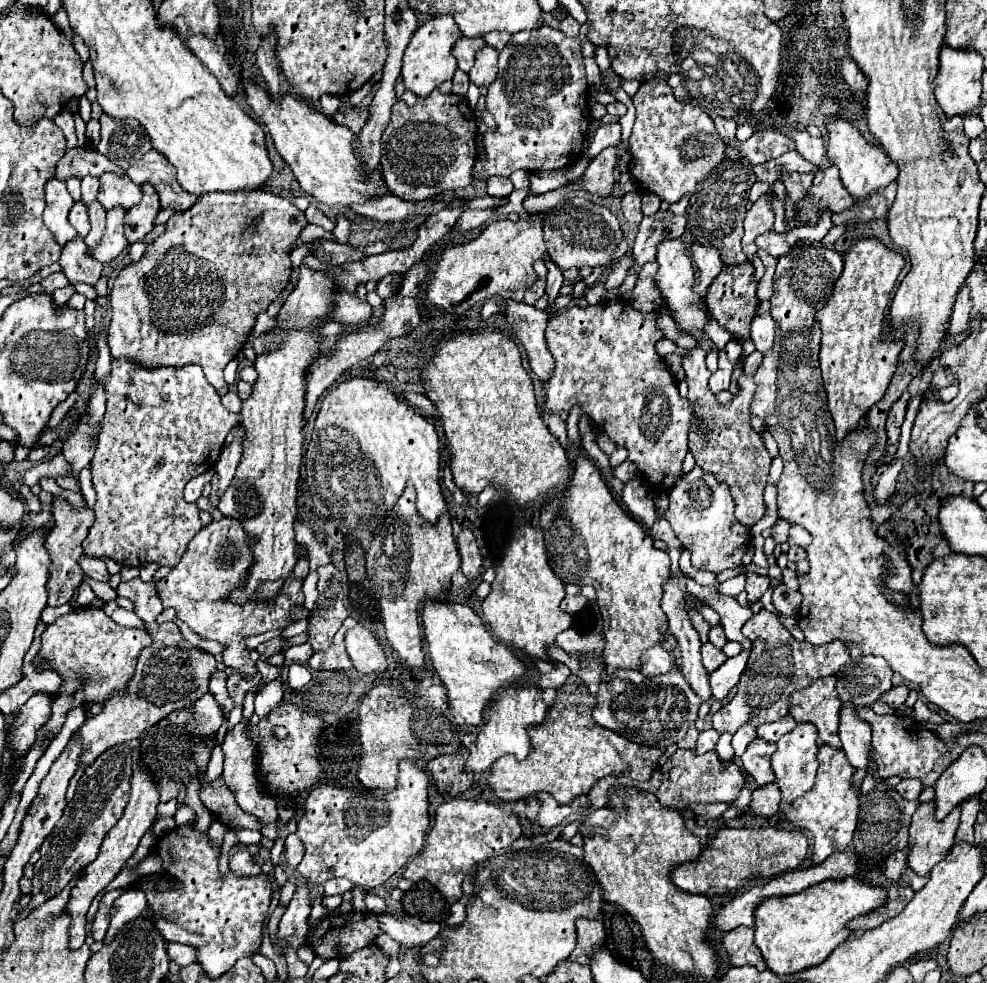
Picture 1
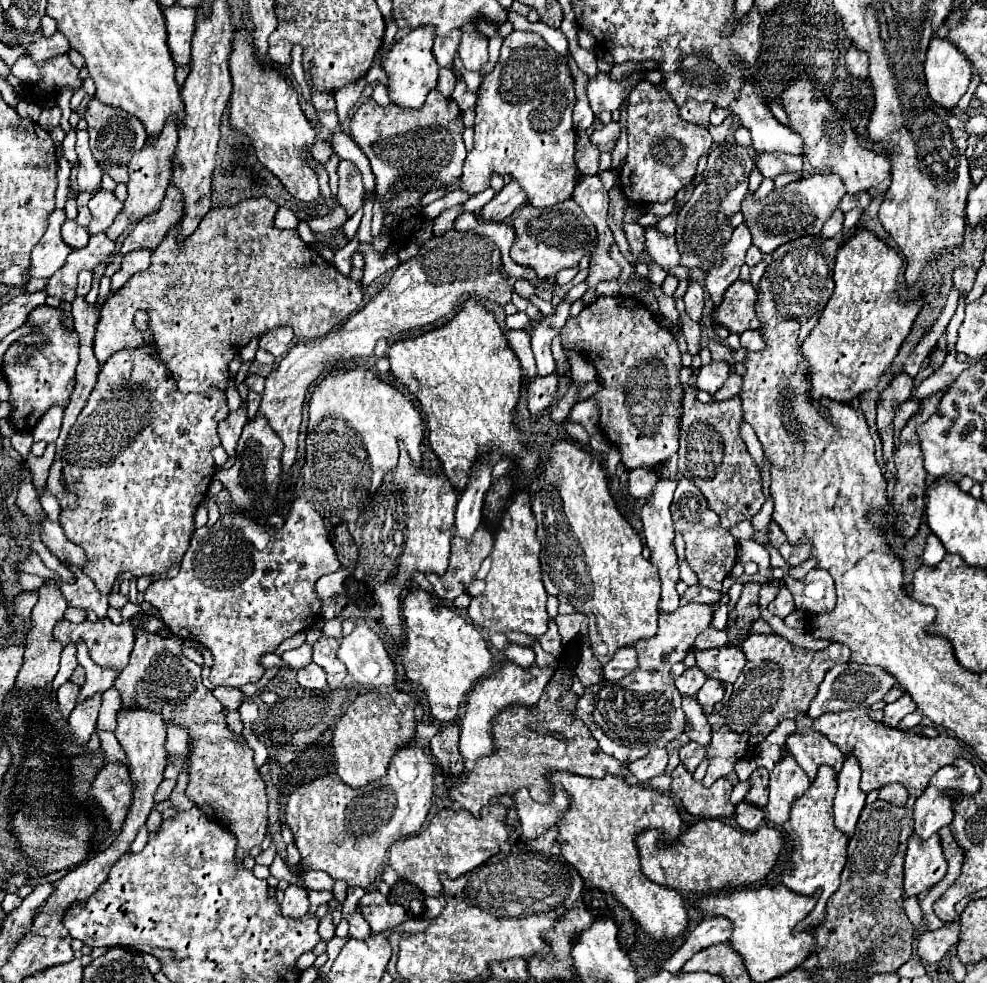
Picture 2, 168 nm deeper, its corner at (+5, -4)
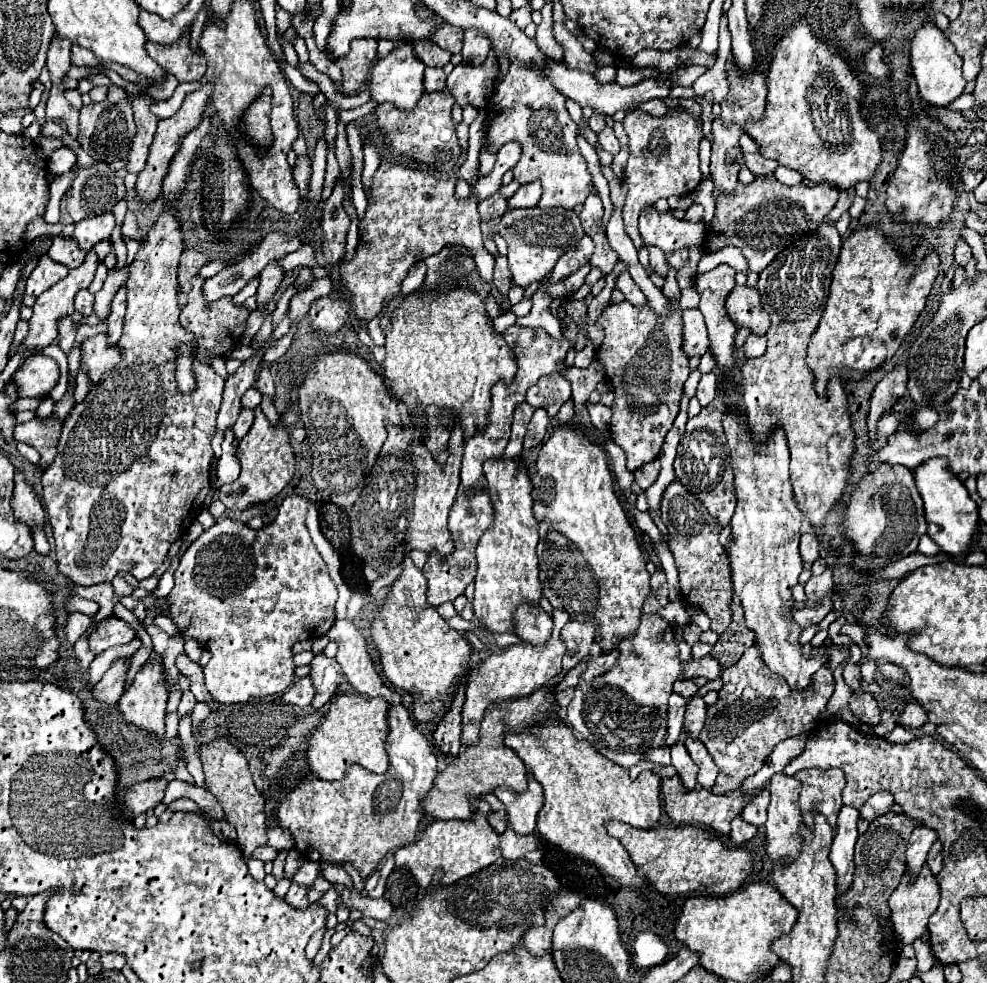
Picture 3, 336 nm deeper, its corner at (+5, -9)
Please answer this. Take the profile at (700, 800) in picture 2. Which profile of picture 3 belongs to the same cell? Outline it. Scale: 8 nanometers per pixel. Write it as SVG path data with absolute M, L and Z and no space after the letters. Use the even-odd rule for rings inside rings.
M664 777L660 781L660 789L662 789L662 799L664 799L664 811L668 813L668 817L674 823L698 823L698 825L706 825L712 831L720 833L720 835L728 835L730 833L730 823L734 817L738 817L742 813L742 809L746 807L746 801L742 797L728 797L728 795L714 795L710 789L694 789L694 791L684 791L682 783L676 777Z

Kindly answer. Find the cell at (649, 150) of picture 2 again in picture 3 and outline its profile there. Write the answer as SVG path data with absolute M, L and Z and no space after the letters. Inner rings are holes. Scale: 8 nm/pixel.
M634 109L624 117L624 129L628 133L630 159L624 171L624 181L628 185L628 195L624 201L624 227L628 237L632 239L636 251L644 245L639 229L638 215L644 209L644 203L654 203L662 197L672 195L690 195L696 191L702 173L698 161L698 147L702 141L702 125L700 117L694 117L688 111L672 111L666 117L652 117L640 109Z

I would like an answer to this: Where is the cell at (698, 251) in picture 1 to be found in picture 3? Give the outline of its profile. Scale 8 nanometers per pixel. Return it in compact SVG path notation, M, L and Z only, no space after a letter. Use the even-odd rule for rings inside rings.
M688 309L684 317L684 353L688 357L702 357L708 351L708 335L704 317L698 309Z

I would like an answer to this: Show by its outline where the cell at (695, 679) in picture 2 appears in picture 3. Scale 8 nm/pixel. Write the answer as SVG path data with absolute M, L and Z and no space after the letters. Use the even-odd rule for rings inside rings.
M672 693L670 701L668 701L668 729L666 729L666 737L664 737L664 745L672 747L678 743L680 731L682 731L682 723L684 723L684 707L686 707L684 697Z

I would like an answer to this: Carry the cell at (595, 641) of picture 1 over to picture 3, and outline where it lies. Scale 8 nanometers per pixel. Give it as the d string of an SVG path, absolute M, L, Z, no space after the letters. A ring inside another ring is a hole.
M528 603L520 605L514 613L514 633L528 643L546 643L552 631L552 619L542 607L532 607Z

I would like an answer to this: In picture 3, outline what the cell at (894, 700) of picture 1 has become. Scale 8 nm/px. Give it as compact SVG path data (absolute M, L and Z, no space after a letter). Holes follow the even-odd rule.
M910 703L910 705L906 705L906 709L904 709L904 713L900 715L900 719L902 719L902 723L904 723L904 727L908 727L908 729L920 729L924 723L928 723L928 715L926 715L926 711L918 705L918 703Z

